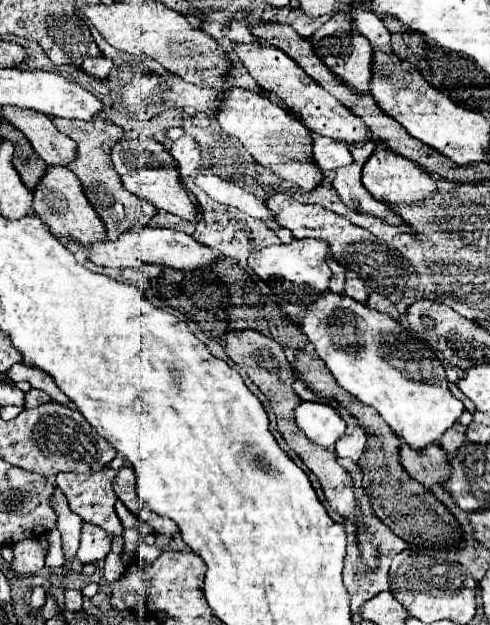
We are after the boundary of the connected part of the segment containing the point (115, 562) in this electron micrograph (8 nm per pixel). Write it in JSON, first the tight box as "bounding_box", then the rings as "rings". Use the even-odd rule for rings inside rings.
{"bounding_box":[103,537,125,581],"rings":[[[113,537],[113,545],[109,555],[105,557],[105,567],[103,567],[103,577],[107,581],[117,581],[121,573],[125,573],[125,565],[121,563],[121,549],[123,549],[123,537]]]}

